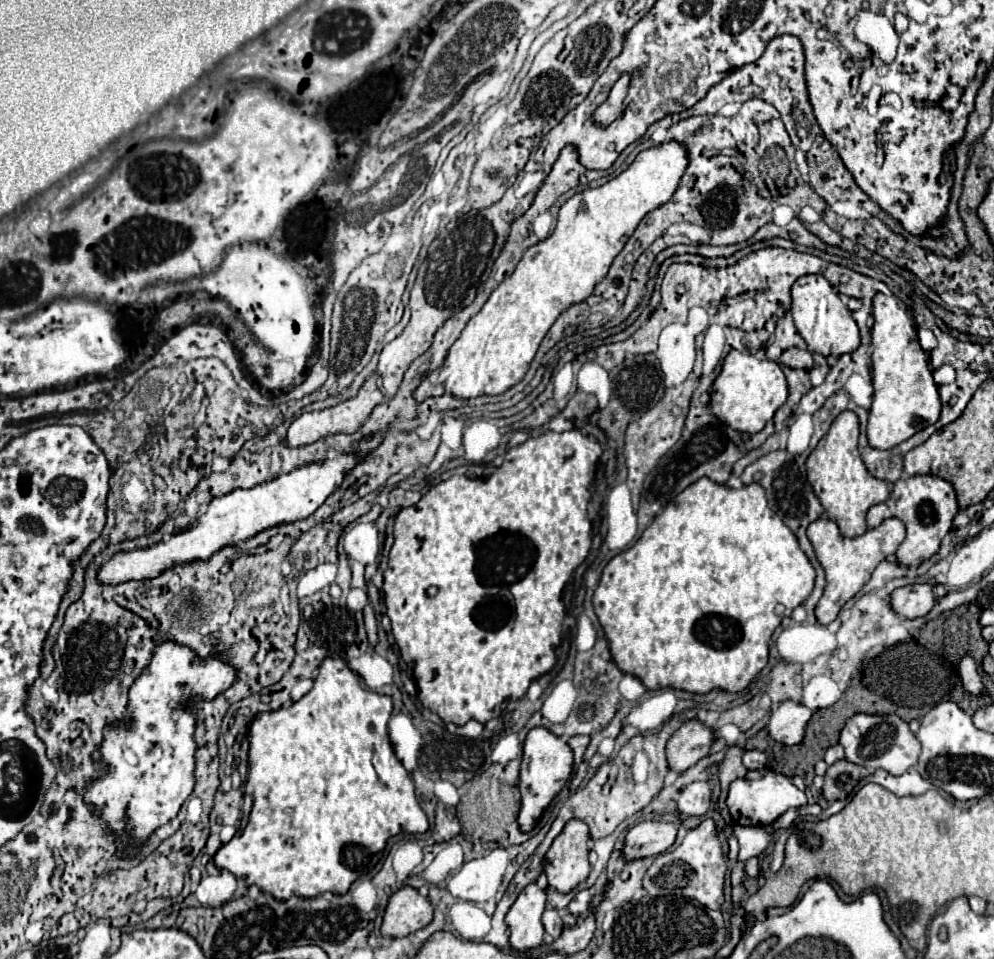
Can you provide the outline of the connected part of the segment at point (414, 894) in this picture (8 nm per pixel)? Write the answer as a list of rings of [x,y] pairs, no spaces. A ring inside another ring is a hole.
[[[402,886],[388,900],[380,932],[388,938],[408,936],[432,920],[432,904],[410,886]]]

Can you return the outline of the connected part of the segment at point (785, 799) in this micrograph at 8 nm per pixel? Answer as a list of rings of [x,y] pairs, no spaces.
[[[766,772],[764,778],[760,780],[748,780],[748,778],[738,778],[730,784],[730,792],[726,798],[726,806],[730,810],[732,822],[740,826],[762,826],[762,824],[772,824],[780,814],[784,814],[788,808],[800,808],[806,806],[806,794],[798,790],[790,778],[776,774],[776,772]]]

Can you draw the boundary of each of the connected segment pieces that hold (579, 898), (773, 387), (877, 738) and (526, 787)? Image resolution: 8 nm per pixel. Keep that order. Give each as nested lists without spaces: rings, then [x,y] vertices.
[[[580,890],[580,892],[572,898],[572,902],[568,904],[568,912],[570,912],[570,914],[574,914],[574,916],[580,916],[582,912],[586,912],[586,910],[588,910],[590,898],[592,898],[590,890]]]
[[[730,350],[730,354],[722,362],[722,370],[712,384],[710,390],[710,410],[724,424],[738,432],[760,432],[768,420],[772,420],[774,412],[786,402],[788,384],[784,372],[778,362],[758,360],[748,350]]]
[[[854,714],[846,722],[846,726],[840,734],[840,744],[846,750],[846,760],[860,764],[860,766],[866,766],[870,772],[884,768],[896,776],[906,772],[910,766],[916,766],[918,756],[920,756],[920,744],[918,744],[916,734],[896,714],[888,714],[888,716]]]
[[[532,728],[524,740],[524,760],[520,768],[520,794],[522,794],[522,808],[518,814],[518,824],[522,832],[530,832],[540,818],[540,814],[548,808],[552,798],[564,788],[564,784],[570,780],[574,766],[572,750],[570,746],[560,738],[554,736],[546,728]]]

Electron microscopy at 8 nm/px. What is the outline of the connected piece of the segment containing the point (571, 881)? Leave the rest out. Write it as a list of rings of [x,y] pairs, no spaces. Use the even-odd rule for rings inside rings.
[[[570,820],[548,848],[544,874],[560,894],[568,894],[588,878],[588,840],[588,826],[582,820]]]

